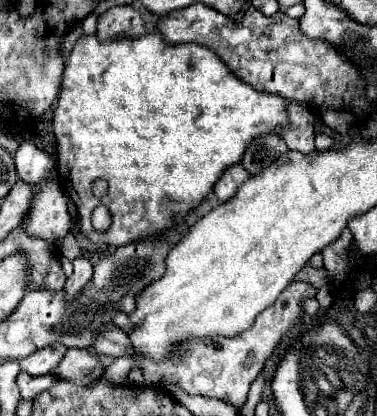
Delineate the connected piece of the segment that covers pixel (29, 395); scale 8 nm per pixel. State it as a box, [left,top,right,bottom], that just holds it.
[16,372,58,400]

